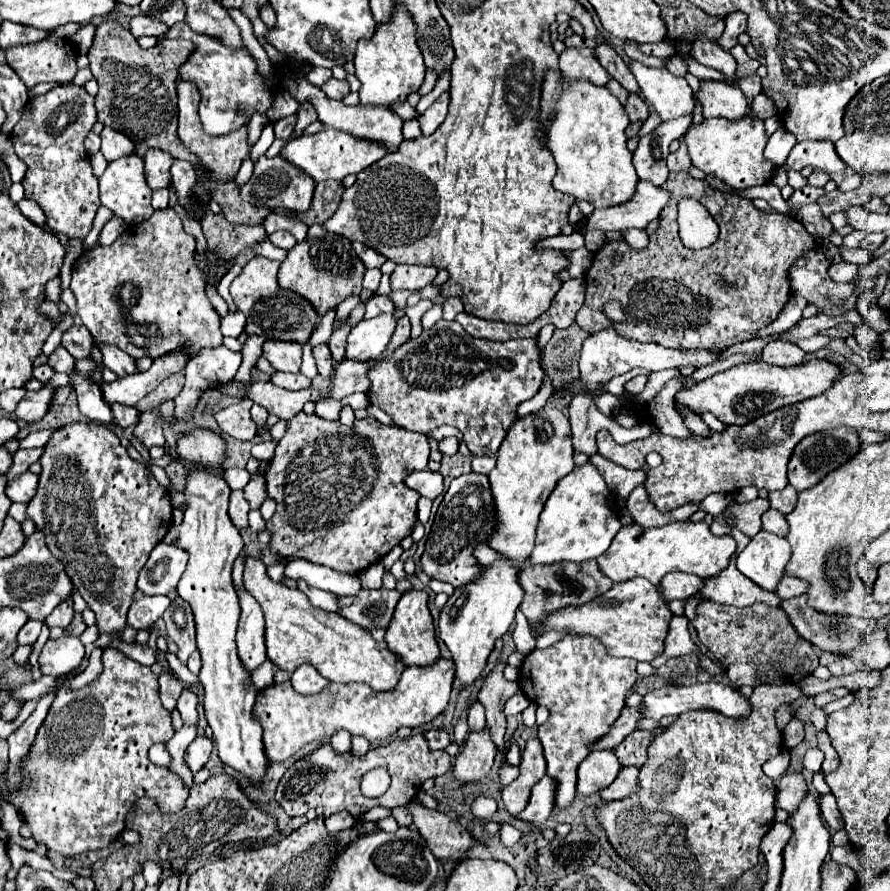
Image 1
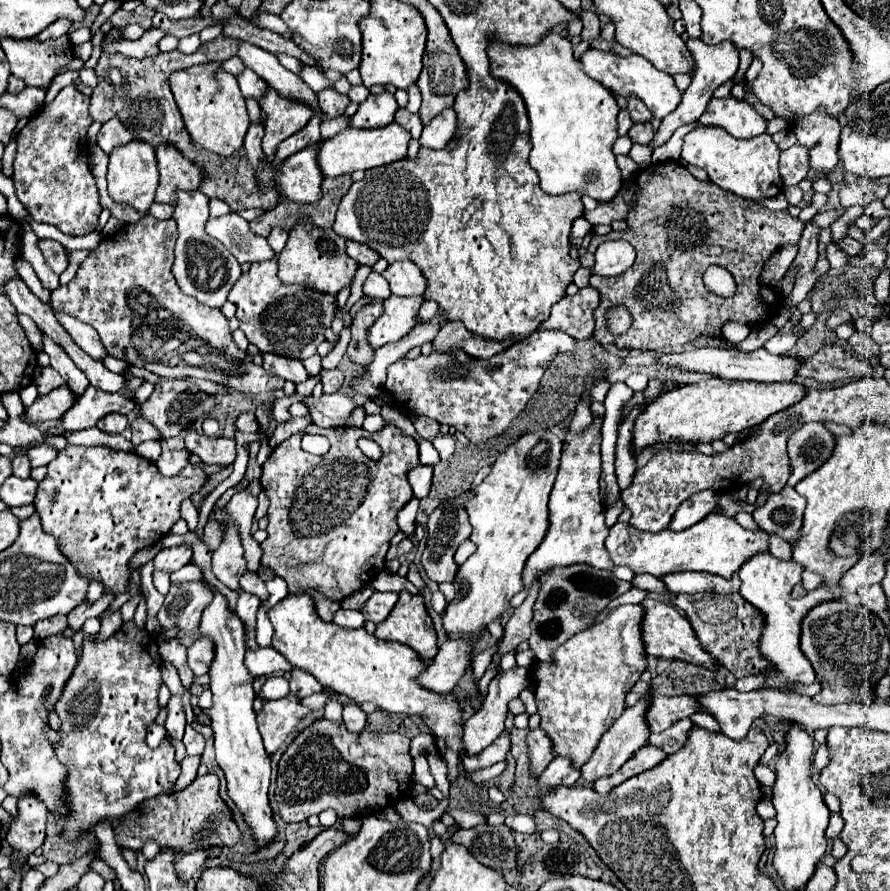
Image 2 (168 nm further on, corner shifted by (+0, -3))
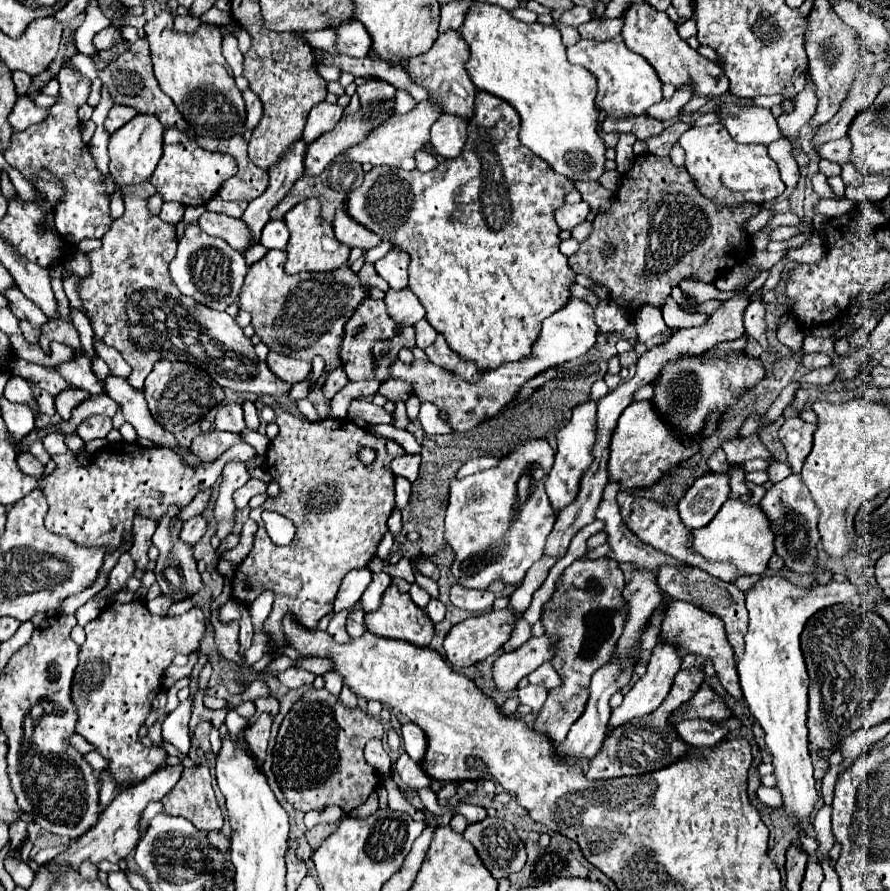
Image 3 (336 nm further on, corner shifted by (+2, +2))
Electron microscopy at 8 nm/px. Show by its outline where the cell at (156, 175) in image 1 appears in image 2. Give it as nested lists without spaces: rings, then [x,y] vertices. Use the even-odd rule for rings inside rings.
[[[173,144],[157,146],[157,164],[159,164],[159,188],[155,194],[155,202],[175,206],[175,194],[179,190],[193,192],[205,178],[205,172],[185,158]]]

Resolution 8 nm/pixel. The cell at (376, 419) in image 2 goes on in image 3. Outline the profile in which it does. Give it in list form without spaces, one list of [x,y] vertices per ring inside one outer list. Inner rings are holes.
[[[398,401],[396,403],[396,408],[394,411],[394,422],[393,425],[397,428],[405,429],[405,427],[410,423],[407,413],[405,402]]]

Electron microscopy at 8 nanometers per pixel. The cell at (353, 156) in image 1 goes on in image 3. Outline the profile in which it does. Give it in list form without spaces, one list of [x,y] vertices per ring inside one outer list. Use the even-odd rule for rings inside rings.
[[[421,101],[417,107],[407,115],[393,115],[387,121],[383,121],[379,127],[371,129],[367,139],[363,143],[357,143],[345,151],[347,159],[359,161],[359,163],[371,163],[371,165],[393,165],[399,169],[415,169],[413,153],[423,147],[423,143],[429,141],[429,129],[435,123],[435,119],[441,115],[441,111],[431,101]]]

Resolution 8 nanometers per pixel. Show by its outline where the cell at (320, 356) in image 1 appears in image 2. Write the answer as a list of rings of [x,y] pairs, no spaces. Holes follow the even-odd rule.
[[[321,370],[321,384],[325,394],[333,394],[343,384],[343,374],[339,370]]]

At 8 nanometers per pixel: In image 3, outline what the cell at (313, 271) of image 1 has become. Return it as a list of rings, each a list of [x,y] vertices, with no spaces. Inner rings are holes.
[[[307,199],[287,211],[285,223],[289,227],[291,239],[285,247],[287,251],[287,261],[285,261],[285,271],[287,273],[301,273],[301,271],[333,271],[339,269],[343,263],[347,263],[349,257],[349,247],[339,243],[335,239],[335,233],[331,231],[331,223],[327,225],[321,217],[321,203],[317,199]]]

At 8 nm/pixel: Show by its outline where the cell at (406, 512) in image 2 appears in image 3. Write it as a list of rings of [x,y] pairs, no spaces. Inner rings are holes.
[[[395,477],[395,501],[397,501],[397,509],[405,509],[407,503],[411,499],[411,483],[407,479]]]

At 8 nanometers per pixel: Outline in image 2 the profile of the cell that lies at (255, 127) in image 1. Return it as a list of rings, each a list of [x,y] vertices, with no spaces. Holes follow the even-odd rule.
[[[245,68],[245,70],[237,76],[237,80],[239,80],[241,92],[243,92],[245,96],[253,96],[255,100],[259,100],[261,94],[265,94],[265,90],[267,90],[267,82],[265,82],[263,78],[259,78],[259,76],[257,76],[253,70],[249,70],[249,68]]]

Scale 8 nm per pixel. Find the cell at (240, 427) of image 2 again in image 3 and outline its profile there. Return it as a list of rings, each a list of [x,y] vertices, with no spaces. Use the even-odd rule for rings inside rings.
[[[237,403],[231,405],[221,405],[215,417],[215,429],[217,431],[231,431],[231,433],[241,433],[245,429],[245,417],[243,417],[243,407]]]

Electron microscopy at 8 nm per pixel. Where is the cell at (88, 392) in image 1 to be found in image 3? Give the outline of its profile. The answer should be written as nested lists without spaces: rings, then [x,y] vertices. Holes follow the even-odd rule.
[[[9,289],[7,293],[5,293],[5,297],[9,299],[9,303],[11,303],[11,311],[13,311],[13,315],[17,317],[17,319],[21,319],[21,321],[27,321],[31,327],[35,327],[35,329],[43,329],[43,325],[47,325],[47,317],[43,315],[43,311],[35,305],[35,303],[31,303],[19,289]]]

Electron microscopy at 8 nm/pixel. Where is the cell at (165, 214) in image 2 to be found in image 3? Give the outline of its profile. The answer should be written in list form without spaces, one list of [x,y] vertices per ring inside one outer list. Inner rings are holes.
[[[163,203],[159,217],[163,221],[167,221],[167,223],[177,225],[181,221],[181,217],[183,217],[183,211],[185,211],[185,207],[181,203]]]

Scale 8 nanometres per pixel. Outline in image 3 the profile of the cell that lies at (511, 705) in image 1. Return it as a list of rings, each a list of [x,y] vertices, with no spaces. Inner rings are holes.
[[[527,685],[517,691],[517,697],[519,697],[519,703],[529,705],[535,713],[539,713],[547,699],[547,689],[541,685]]]

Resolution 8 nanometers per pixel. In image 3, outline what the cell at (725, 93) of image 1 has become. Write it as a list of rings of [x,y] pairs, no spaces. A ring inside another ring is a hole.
[[[723,103],[715,111],[721,117],[721,123],[727,127],[731,137],[739,143],[763,143],[769,145],[781,137],[777,119],[769,109],[755,105]]]

